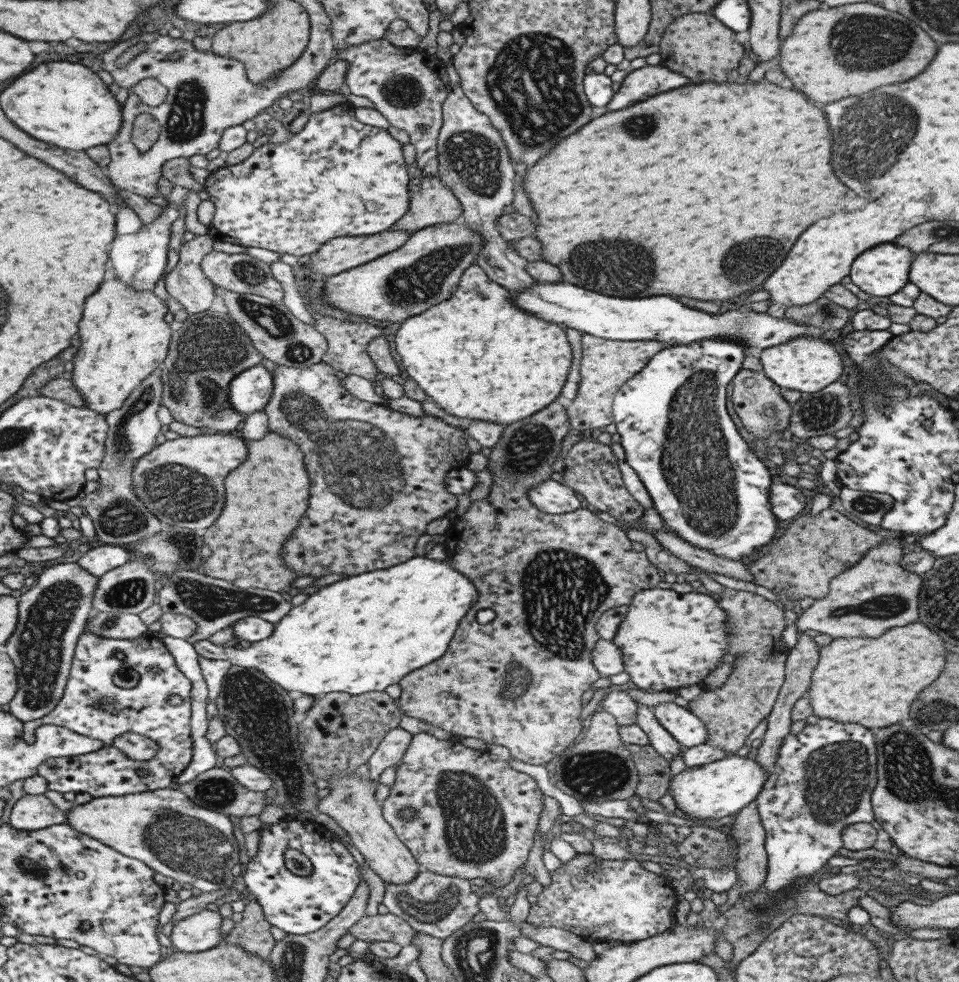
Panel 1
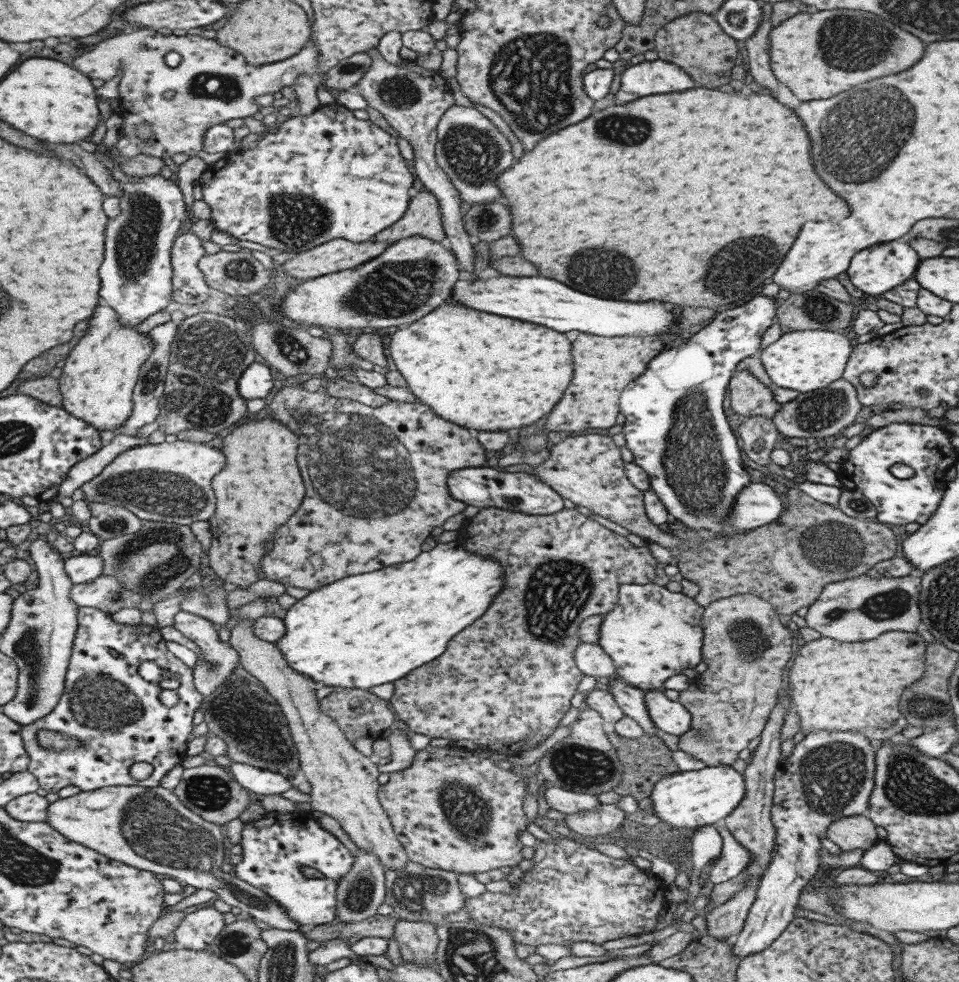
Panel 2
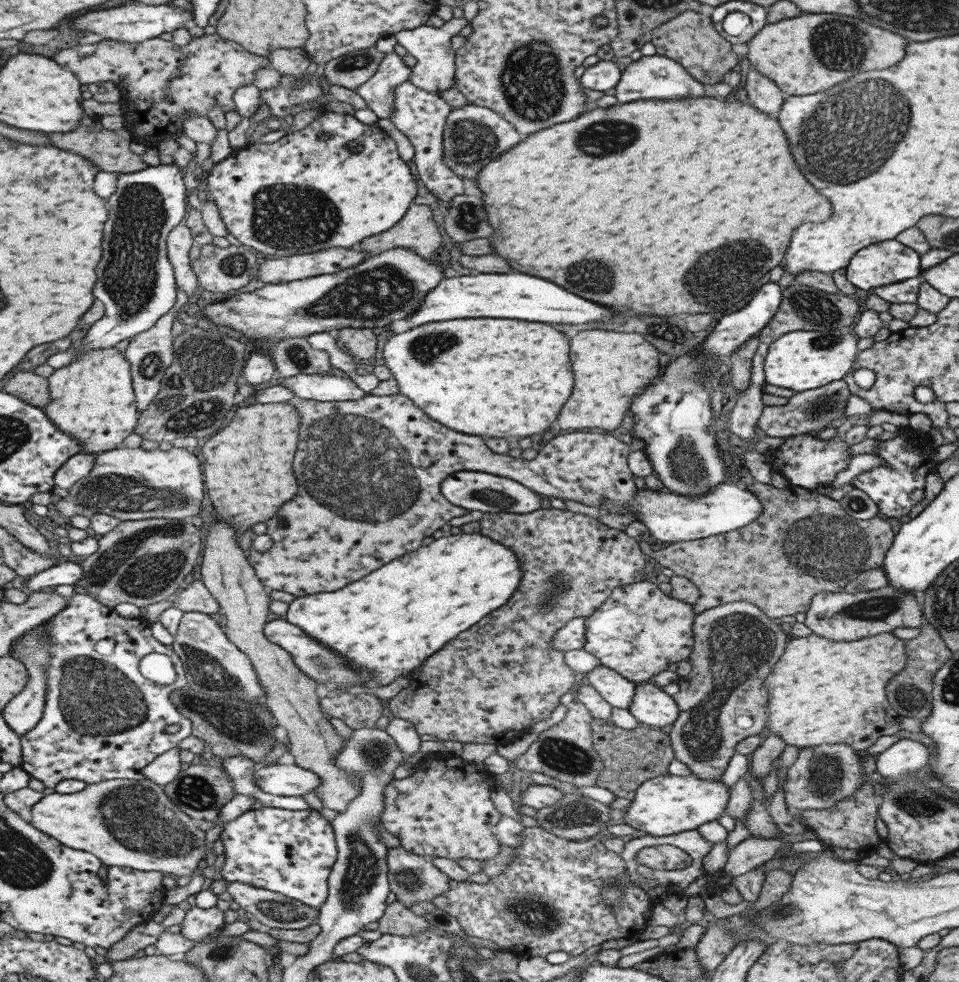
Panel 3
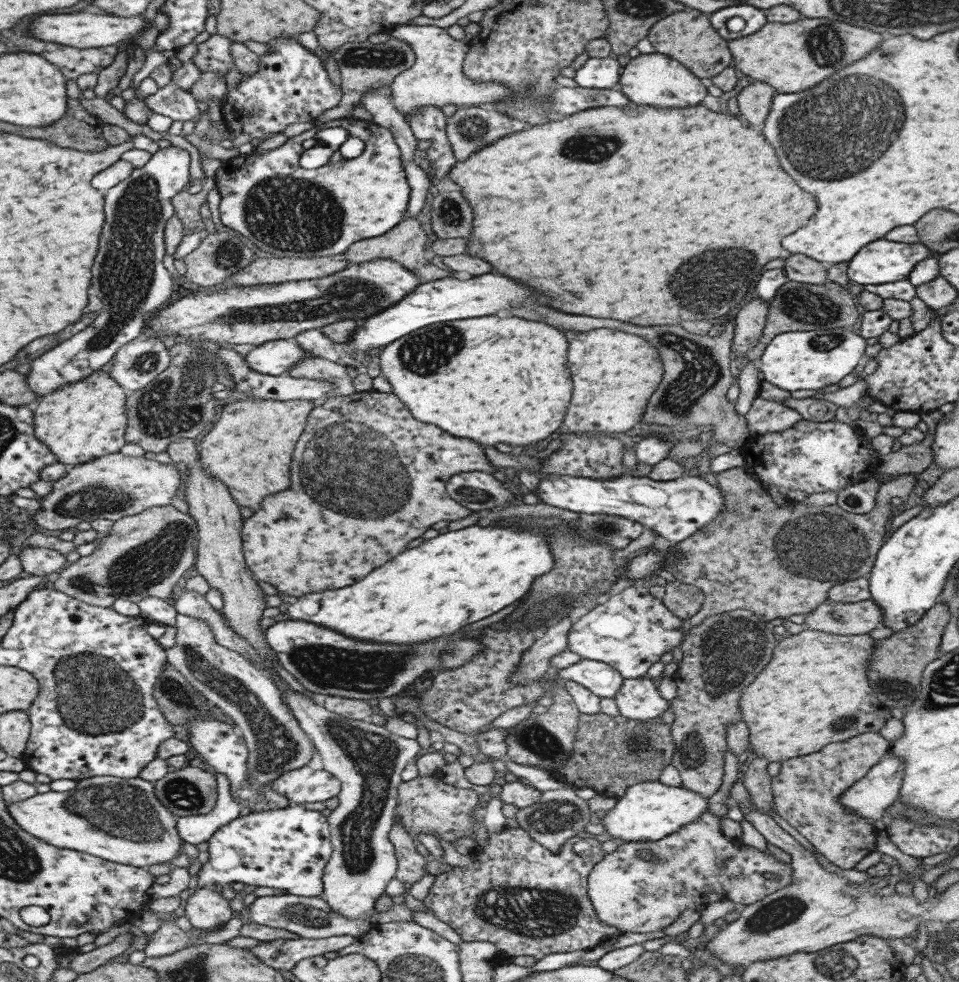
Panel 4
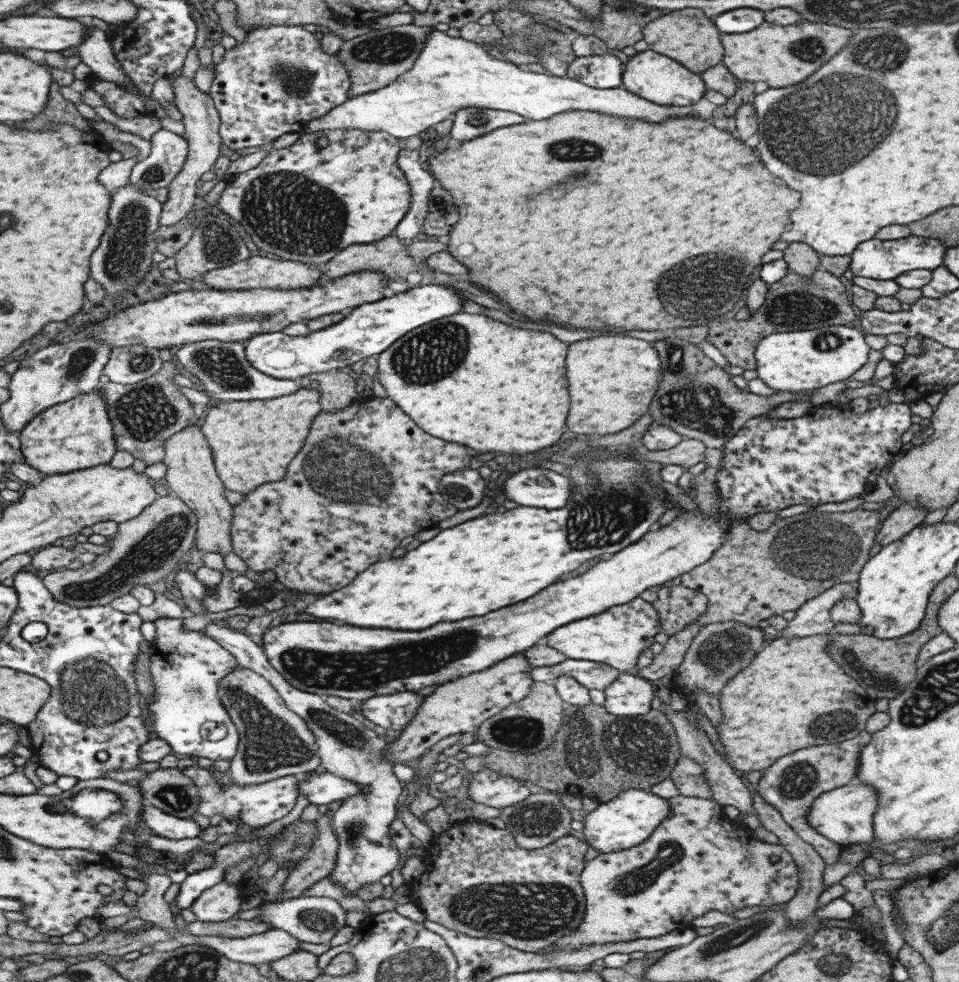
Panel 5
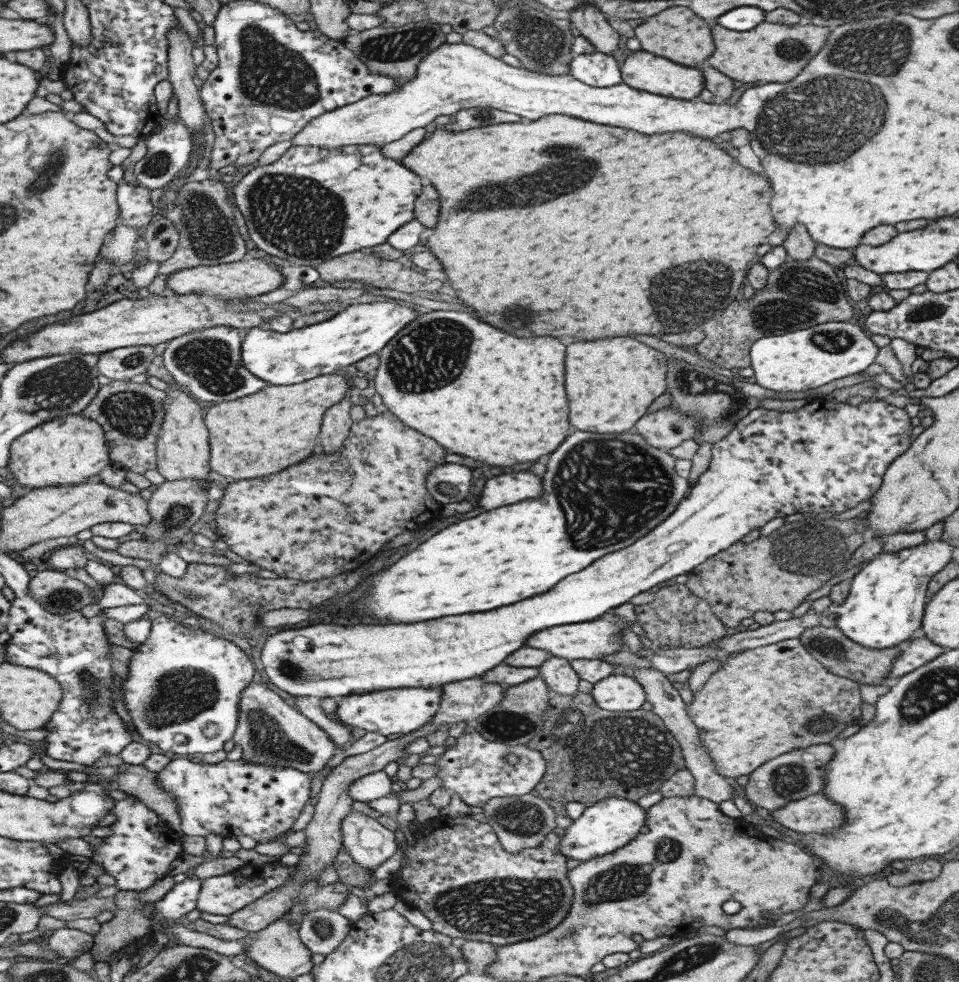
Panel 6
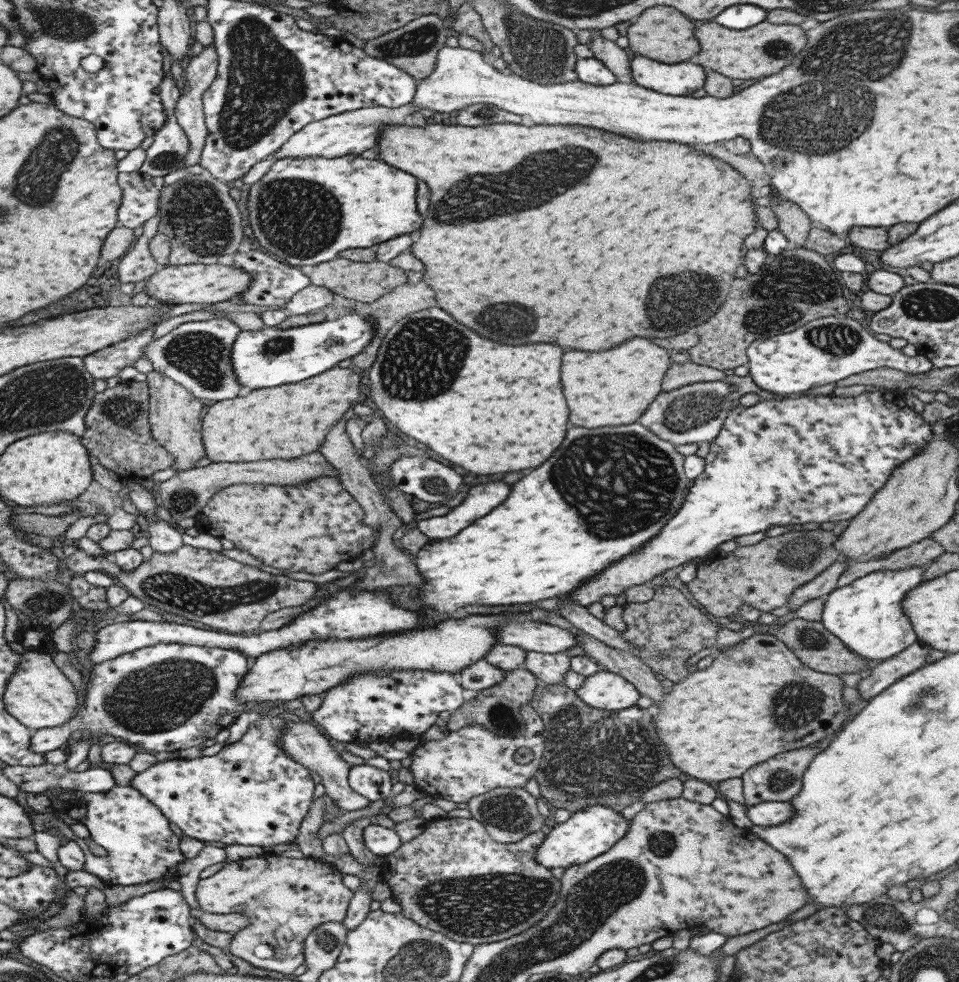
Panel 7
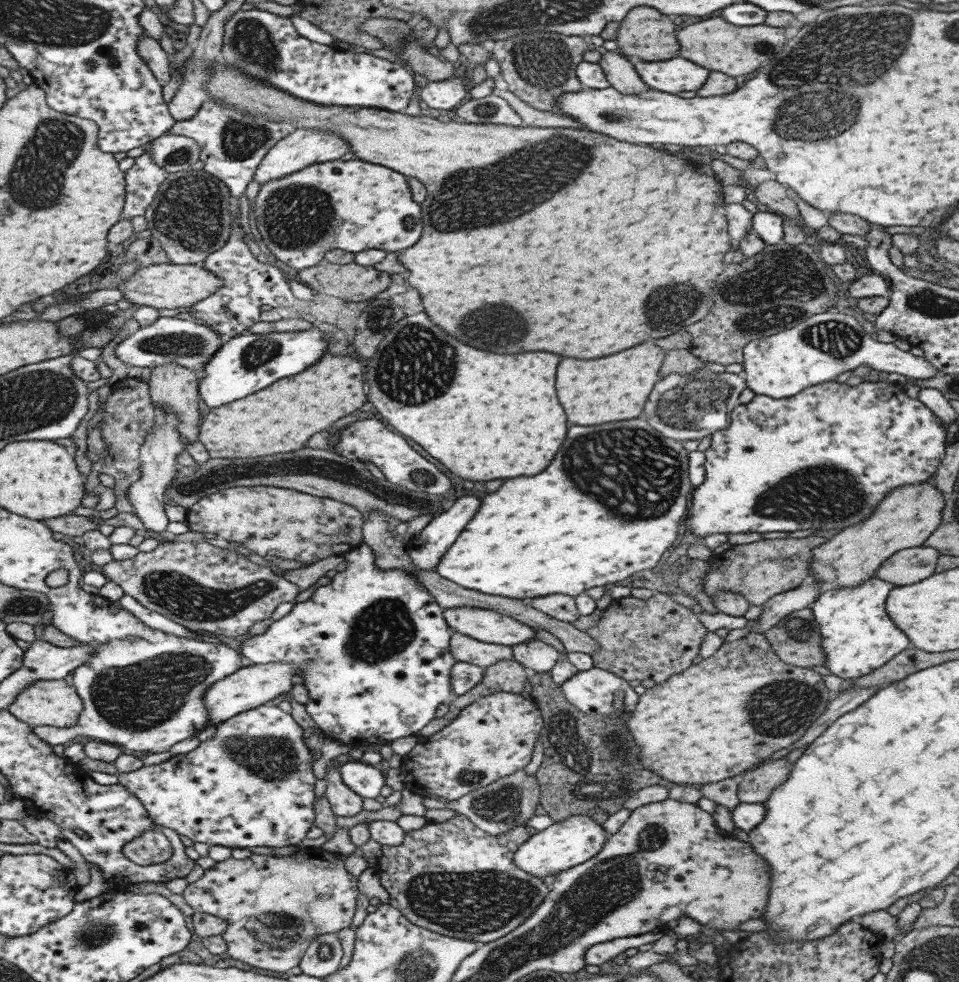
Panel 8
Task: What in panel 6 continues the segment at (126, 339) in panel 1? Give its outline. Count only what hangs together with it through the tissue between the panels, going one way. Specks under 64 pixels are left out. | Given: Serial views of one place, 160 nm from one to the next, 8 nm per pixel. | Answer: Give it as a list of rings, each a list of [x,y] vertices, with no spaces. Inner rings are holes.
[[[77,413],[49,421],[21,436],[12,445],[8,470],[25,491],[65,487],[85,483],[87,478],[107,466],[109,459],[109,448],[105,445],[105,433],[101,431],[101,426]]]

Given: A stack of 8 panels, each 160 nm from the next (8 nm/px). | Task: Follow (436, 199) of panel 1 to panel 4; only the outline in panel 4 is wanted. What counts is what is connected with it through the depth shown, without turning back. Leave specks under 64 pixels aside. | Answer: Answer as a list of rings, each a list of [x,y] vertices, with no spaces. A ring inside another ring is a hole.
[[[409,218],[409,220],[401,220],[395,228],[391,228],[389,232],[385,232],[385,236],[381,236],[381,240],[379,240],[379,236],[377,236],[377,238],[371,238],[371,240],[353,242],[339,257],[345,262],[348,262],[349,265],[375,260],[377,258],[388,258],[389,260],[402,264],[405,270],[413,272],[418,278],[418,282],[421,283],[441,279],[443,277],[451,277],[452,275],[449,272],[435,267],[428,262],[430,254],[427,252],[427,244],[425,244],[426,237],[419,221],[415,218]]]

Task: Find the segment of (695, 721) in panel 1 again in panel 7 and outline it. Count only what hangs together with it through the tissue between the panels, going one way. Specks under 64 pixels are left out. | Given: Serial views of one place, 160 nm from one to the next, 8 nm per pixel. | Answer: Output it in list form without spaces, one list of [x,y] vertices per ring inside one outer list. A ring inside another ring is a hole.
[[[603,668],[584,677],[583,684],[574,693],[587,706],[609,711],[634,706],[640,696],[628,680]]]

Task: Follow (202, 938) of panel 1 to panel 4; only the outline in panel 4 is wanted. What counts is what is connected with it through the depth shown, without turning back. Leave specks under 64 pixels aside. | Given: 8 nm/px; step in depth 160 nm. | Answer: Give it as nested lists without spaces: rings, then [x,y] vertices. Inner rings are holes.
[[[203,887],[189,896],[183,917],[197,930],[216,930],[232,918],[232,911],[220,892]]]

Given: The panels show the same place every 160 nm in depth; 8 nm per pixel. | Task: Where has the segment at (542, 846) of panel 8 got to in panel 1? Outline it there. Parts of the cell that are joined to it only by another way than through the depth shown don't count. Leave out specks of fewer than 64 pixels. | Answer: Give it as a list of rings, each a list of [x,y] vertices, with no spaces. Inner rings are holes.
[[[735,754],[709,764],[686,767],[670,777],[668,789],[675,806],[685,818],[702,822],[707,818],[719,819],[733,815],[749,804],[760,793],[767,775],[754,761],[752,754],[743,757]]]

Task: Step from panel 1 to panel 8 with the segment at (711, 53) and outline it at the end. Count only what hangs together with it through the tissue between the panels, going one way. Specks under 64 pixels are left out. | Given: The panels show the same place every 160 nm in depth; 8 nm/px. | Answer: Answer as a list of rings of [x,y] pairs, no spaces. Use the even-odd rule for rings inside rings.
[[[631,8],[622,18],[616,30],[616,50],[621,55],[637,56],[639,61],[654,62],[669,60],[678,56],[677,40],[675,40],[675,22],[667,16],[661,16],[653,8]]]

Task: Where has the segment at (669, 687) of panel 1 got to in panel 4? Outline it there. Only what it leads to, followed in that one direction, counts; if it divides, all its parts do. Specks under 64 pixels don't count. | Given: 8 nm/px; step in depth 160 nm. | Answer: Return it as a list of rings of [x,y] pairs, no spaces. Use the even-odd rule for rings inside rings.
[[[635,583],[618,594],[602,599],[598,605],[582,615],[575,623],[571,623],[567,631],[566,649],[579,655],[580,658],[608,664],[617,670],[623,679],[645,677],[650,664],[658,661],[663,652],[670,652],[673,647],[679,646],[685,636],[681,626],[683,620],[673,616],[665,608],[661,599],[649,595],[647,589],[648,587]]]

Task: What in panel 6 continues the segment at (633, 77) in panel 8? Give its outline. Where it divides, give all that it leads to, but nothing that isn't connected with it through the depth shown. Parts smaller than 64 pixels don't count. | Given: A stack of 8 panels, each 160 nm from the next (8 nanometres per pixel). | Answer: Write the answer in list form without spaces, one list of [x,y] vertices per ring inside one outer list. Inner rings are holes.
[[[578,6],[569,12],[568,22],[597,52],[609,55],[620,47],[620,36],[610,27],[604,14],[596,8]]]

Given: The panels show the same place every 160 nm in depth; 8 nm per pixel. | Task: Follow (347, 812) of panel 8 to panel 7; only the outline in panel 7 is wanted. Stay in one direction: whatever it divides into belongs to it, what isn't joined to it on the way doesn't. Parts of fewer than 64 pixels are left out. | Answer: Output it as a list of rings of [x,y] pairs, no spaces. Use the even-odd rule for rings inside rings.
[[[301,718],[298,723],[284,720],[284,728],[282,728],[282,735],[278,743],[290,756],[290,759],[297,761],[307,770],[312,770],[320,776],[324,794],[334,802],[334,805],[339,810],[343,810],[343,812],[347,810],[349,812],[349,810],[365,808],[370,801],[360,794],[357,794],[348,785],[347,777],[350,766],[331,748],[329,741],[331,739],[326,738],[326,735],[321,733],[318,726],[312,723],[310,719]]]

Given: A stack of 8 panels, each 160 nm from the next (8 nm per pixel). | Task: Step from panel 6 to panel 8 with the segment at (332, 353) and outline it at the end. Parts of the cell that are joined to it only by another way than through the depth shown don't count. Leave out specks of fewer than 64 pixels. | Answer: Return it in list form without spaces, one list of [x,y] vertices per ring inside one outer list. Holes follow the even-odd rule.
[[[314,326],[297,332],[243,332],[231,337],[205,363],[204,375],[198,379],[198,400],[208,409],[221,407],[245,398],[269,384],[304,371],[327,351],[327,338]]]

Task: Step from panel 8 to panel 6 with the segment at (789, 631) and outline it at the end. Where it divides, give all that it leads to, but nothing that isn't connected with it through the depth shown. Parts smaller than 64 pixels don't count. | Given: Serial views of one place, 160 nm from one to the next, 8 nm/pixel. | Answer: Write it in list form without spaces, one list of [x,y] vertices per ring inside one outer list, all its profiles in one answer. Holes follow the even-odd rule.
[[[815,625],[803,631],[798,639],[808,653],[829,672],[845,678],[851,677],[857,681],[857,684],[869,684],[869,686],[883,683],[883,680],[888,676],[888,670],[892,665],[893,659],[901,650],[900,646],[890,646],[889,648],[861,646],[843,636],[836,626],[827,628]]]

